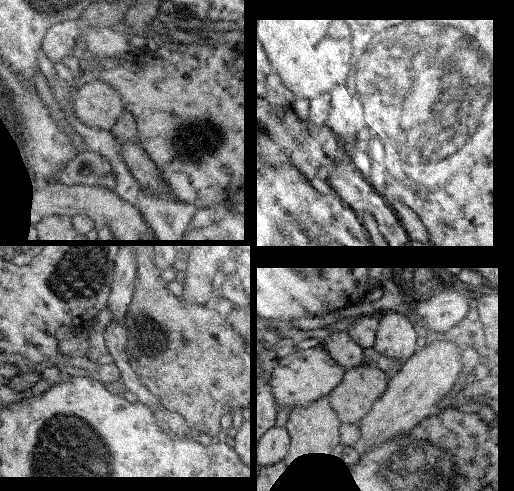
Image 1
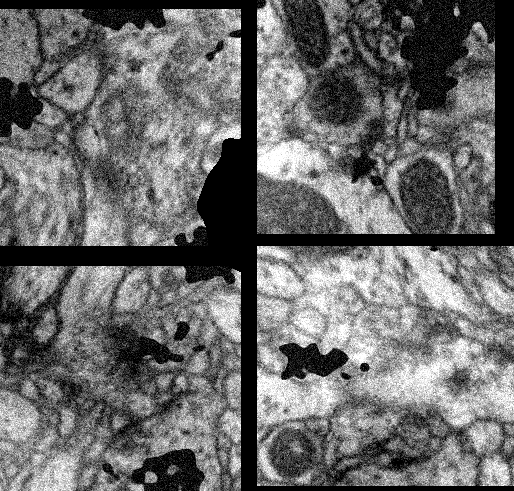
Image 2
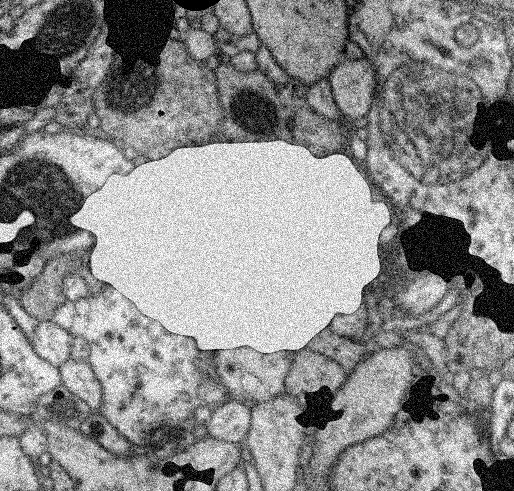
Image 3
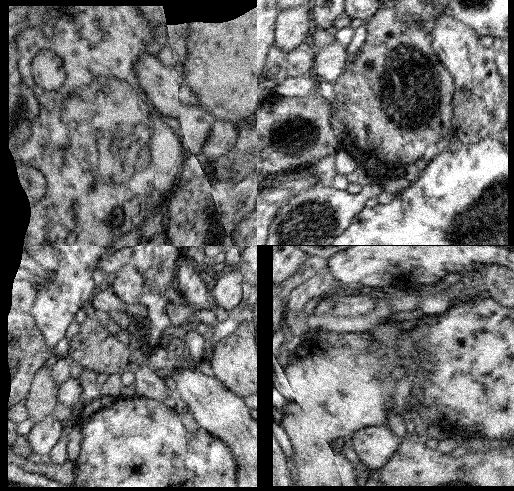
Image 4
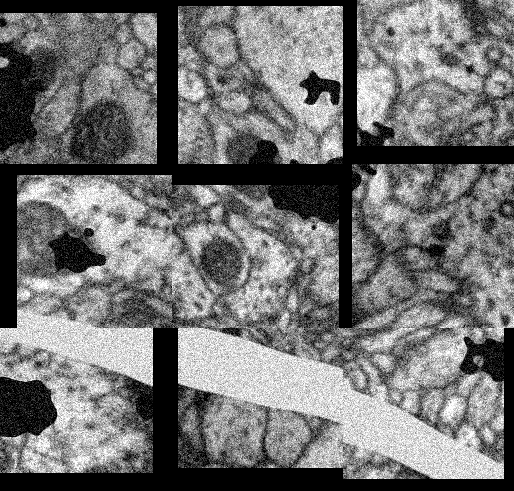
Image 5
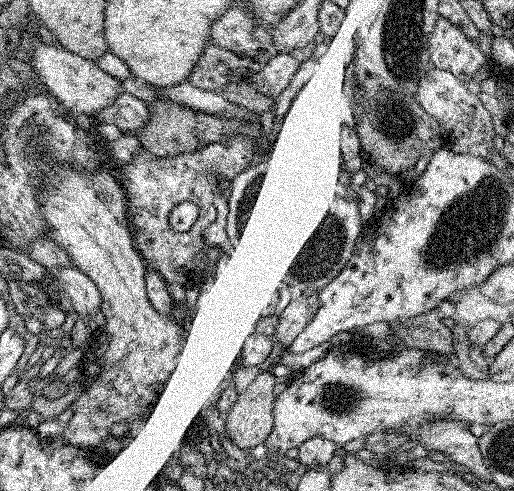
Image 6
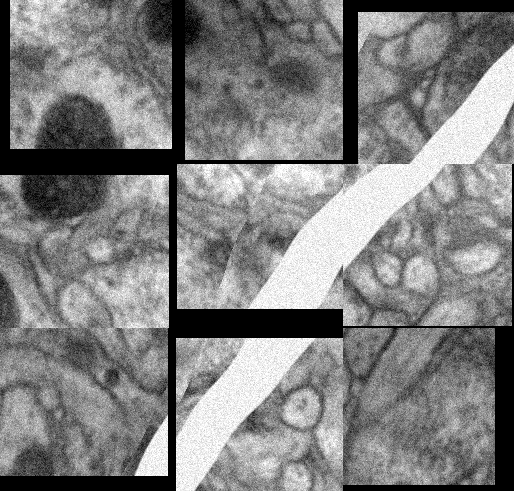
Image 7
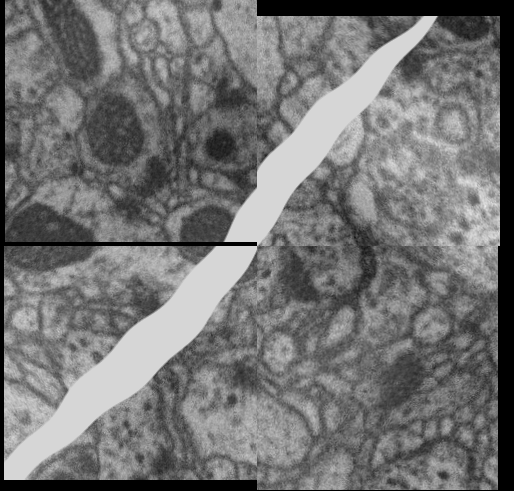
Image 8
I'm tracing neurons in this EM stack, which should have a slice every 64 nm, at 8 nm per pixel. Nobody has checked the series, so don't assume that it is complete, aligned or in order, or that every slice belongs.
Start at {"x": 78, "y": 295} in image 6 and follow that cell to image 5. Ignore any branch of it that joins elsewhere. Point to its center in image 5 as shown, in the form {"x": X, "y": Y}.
{"x": 423, "y": 317}

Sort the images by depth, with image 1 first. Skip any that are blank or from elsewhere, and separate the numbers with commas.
1, 7, 3, 5, 4, 8, 2, 6

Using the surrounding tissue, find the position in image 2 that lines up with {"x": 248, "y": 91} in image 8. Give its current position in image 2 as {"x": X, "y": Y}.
{"x": 488, "y": 56}

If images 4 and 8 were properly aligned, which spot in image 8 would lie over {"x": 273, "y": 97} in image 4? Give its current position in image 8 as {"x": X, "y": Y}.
{"x": 227, "y": 97}

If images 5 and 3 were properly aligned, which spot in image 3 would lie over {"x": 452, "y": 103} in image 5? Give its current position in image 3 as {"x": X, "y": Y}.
{"x": 438, "y": 91}

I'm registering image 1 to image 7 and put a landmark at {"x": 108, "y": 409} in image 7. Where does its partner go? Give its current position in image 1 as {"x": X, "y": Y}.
{"x": 138, "y": 227}

